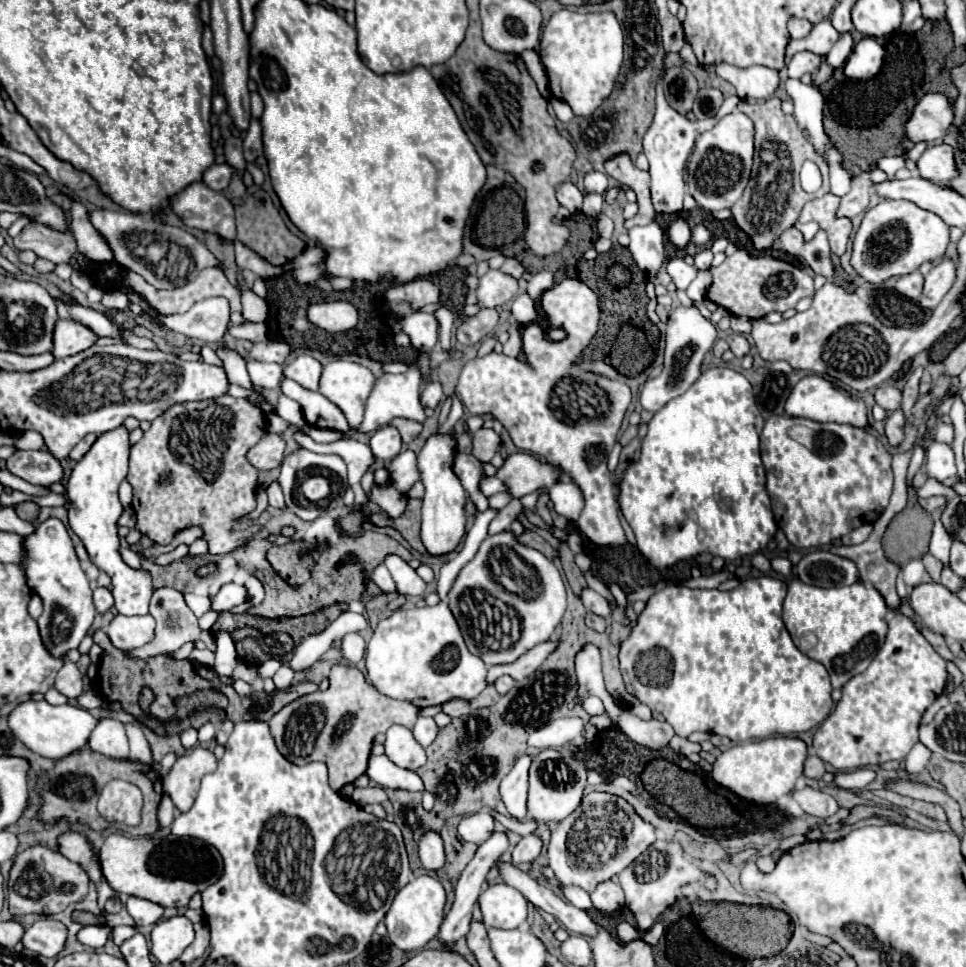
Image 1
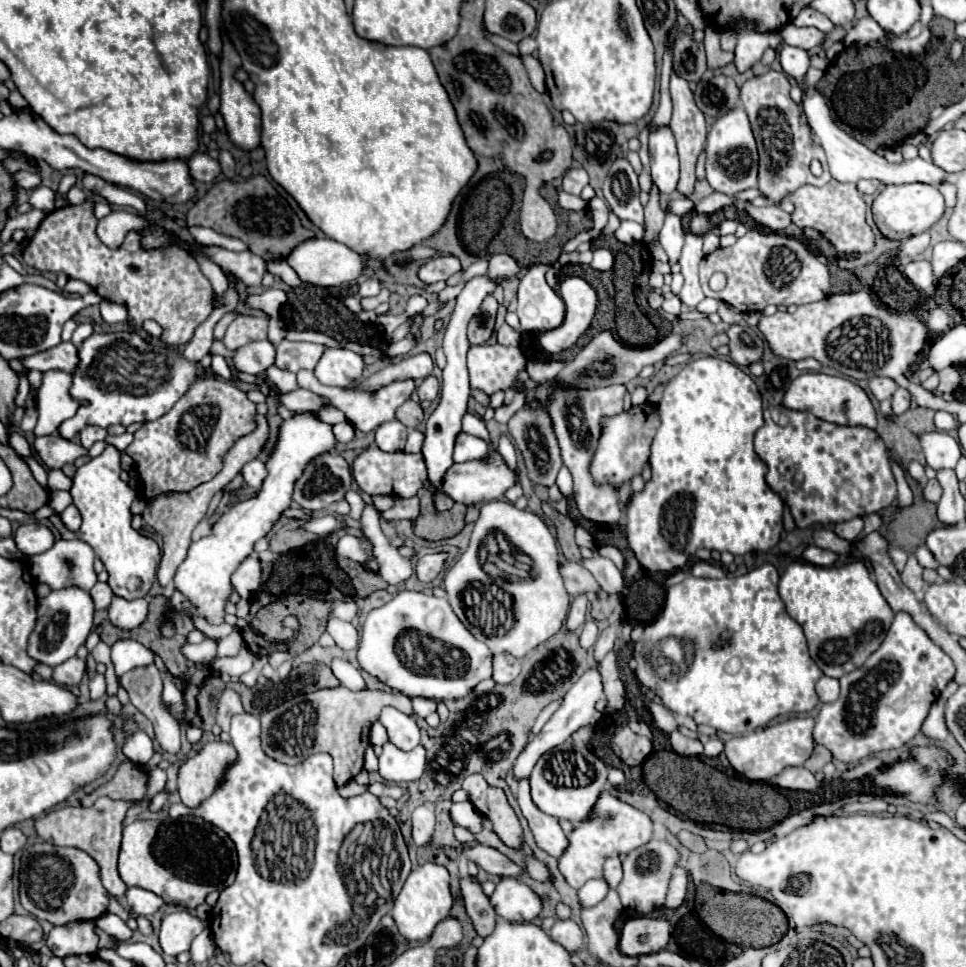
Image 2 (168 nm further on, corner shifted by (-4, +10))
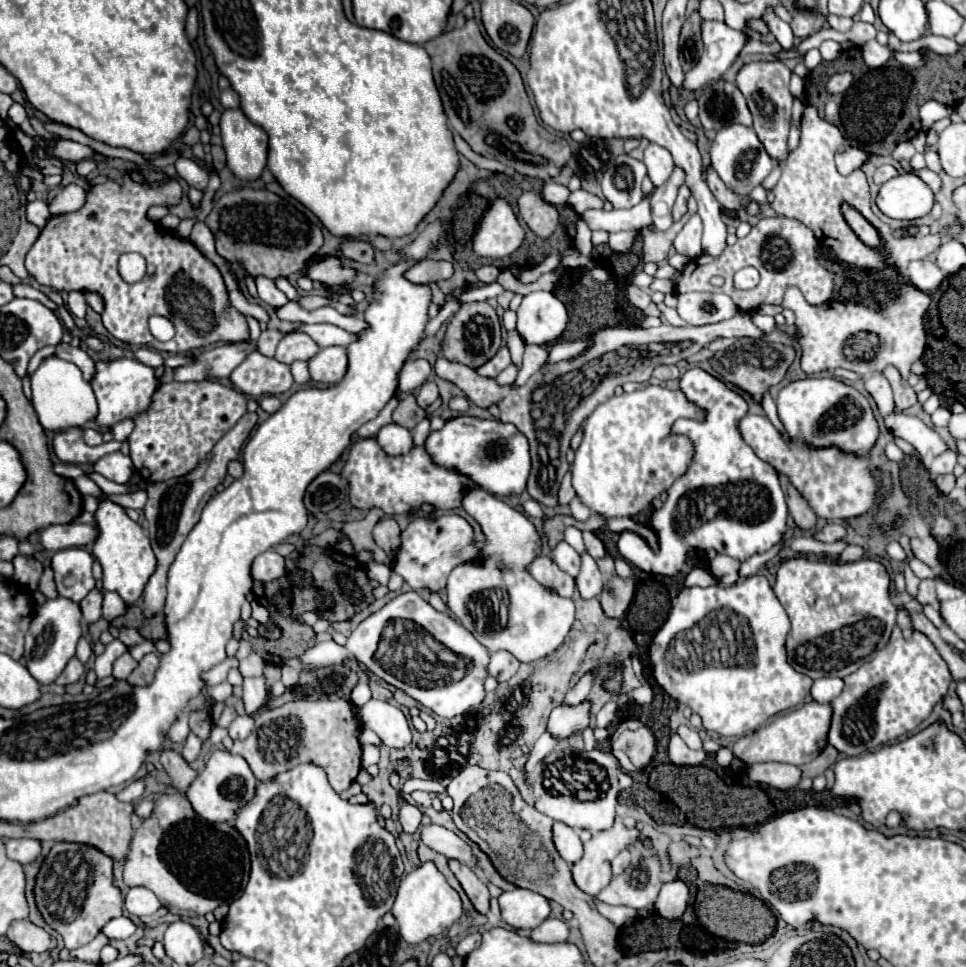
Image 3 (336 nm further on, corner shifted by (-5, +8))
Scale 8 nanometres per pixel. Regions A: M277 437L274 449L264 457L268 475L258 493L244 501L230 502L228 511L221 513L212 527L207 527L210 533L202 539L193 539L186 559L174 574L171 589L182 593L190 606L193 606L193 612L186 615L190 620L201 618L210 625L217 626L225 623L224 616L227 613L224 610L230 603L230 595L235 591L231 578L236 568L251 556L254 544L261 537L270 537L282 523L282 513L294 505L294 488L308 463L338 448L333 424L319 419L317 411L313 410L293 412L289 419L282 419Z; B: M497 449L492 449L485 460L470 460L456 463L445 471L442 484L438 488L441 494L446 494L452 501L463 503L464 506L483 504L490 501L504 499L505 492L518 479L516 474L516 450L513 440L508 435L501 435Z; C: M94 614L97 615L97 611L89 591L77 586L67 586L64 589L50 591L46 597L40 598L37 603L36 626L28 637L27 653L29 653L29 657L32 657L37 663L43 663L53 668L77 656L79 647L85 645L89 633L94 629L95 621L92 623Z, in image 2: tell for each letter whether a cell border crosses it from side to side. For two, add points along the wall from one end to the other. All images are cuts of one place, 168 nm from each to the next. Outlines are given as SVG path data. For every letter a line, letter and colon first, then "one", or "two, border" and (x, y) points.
A: one
B: two, border (493, 449), (500, 455), (505, 464), (515, 472)
C: one

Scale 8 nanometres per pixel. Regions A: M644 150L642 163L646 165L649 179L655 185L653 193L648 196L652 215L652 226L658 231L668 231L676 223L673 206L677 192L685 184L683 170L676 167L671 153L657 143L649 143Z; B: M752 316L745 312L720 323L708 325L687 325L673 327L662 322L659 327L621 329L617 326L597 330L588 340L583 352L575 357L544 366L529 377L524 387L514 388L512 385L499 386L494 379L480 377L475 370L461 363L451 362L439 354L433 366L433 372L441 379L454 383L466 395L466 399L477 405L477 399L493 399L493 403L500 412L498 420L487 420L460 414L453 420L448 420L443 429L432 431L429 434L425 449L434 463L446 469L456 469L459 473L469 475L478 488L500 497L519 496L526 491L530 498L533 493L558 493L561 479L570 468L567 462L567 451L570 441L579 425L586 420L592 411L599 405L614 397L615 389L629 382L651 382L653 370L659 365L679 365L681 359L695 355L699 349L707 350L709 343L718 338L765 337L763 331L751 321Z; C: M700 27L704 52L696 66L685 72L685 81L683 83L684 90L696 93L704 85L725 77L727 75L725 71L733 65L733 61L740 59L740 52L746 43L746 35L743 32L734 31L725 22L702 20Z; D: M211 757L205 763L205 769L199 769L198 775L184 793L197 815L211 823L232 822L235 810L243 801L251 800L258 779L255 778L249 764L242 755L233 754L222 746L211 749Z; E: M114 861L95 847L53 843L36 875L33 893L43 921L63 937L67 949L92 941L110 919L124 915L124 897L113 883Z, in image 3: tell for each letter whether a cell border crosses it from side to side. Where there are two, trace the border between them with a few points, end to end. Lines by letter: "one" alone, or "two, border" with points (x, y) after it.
A: two, border (675, 166), (670, 177), (655, 188)
B: two, border (498, 420), (511, 424), (526, 439), (530, 458), (529, 473), (525, 483), (526, 490)
C: one
D: one
E: one

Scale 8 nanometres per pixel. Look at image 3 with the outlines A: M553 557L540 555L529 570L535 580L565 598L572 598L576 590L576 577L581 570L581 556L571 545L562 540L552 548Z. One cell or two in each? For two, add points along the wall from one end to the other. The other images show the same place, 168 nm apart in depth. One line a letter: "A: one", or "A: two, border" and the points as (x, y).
A: two, border (553, 557), (564, 570), (575, 577)

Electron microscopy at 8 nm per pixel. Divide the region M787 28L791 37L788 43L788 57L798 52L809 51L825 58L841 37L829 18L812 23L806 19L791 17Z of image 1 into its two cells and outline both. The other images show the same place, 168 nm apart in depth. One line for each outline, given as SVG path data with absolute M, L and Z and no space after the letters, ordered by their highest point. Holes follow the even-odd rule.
M791 17L787 22L787 28L791 39L798 40L810 34L813 29L813 23L806 19Z
M829 18L816 21L813 23L812 31L805 38L790 40L788 43L788 57L792 57L798 52L809 51L814 55L825 58L840 37L841 34L838 34L838 31L834 29Z

